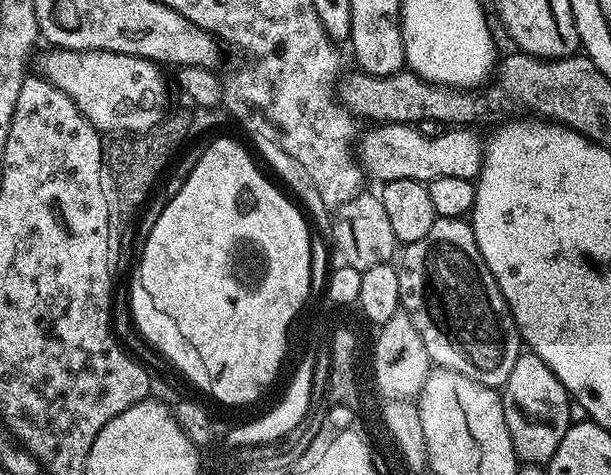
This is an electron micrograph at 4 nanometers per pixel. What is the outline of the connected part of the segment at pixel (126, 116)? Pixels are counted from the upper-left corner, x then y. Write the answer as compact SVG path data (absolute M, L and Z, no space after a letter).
M54 48L49 57L47 79L59 87L79 107L79 111L98 131L116 134L124 131L129 135L144 133L160 123L165 109L165 81L161 78L162 70L145 57L123 55L115 51L102 49L59 49Z

